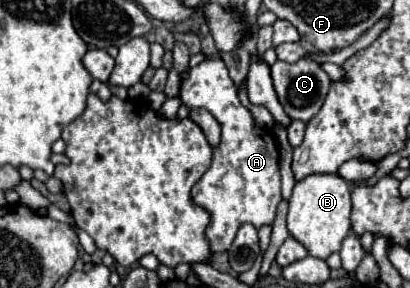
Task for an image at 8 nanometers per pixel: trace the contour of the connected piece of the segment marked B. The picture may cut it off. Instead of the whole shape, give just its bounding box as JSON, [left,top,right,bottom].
[287,173,351,259]

